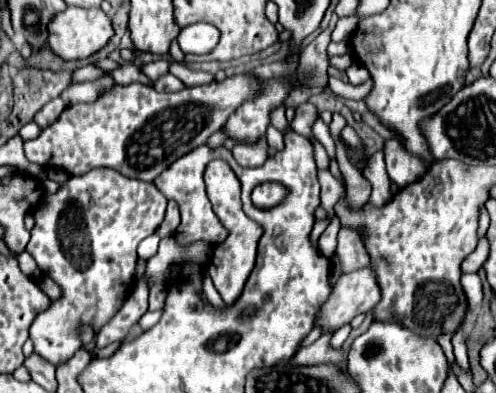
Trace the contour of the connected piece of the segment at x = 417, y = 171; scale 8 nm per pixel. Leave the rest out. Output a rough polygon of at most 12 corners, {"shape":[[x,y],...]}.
{"shape":[[386,140],[390,180],[402,188],[426,170],[400,140]]}

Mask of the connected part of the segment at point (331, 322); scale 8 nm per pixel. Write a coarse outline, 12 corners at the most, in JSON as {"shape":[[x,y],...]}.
{"shape":[[372,266],[348,272],[316,324],[334,332],[382,298]]}

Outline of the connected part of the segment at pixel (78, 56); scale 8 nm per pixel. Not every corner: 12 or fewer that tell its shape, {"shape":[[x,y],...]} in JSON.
{"shape":[[68,6],[48,24],[48,44],[82,60],[112,38],[100,8]]}

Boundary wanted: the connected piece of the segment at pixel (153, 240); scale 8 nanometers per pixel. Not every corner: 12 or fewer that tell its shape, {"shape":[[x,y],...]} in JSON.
{"shape":[[158,234],[138,246],[138,256],[144,260],[158,252]]}

